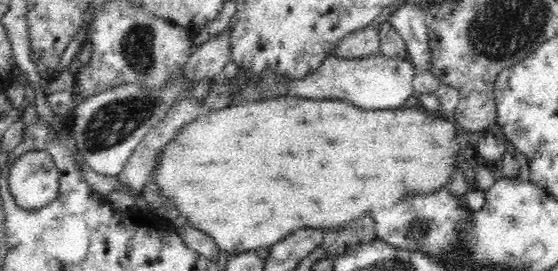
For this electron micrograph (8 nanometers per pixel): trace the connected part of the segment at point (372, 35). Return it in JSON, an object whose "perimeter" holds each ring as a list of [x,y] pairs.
{"perimeter":[[[364,27],[340,38],[334,53],[339,57],[356,59],[380,53],[378,28]]]}

